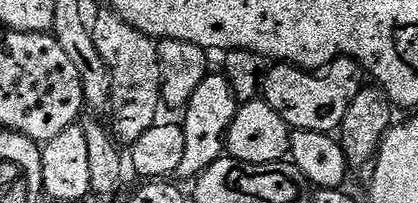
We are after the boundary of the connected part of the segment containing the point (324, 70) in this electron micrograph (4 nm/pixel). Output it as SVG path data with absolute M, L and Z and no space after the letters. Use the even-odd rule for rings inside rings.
M336 59L316 71L276 63L267 68L262 80L262 98L282 117L289 128L298 131L335 132L346 117L346 109L366 85L366 75L354 59Z

